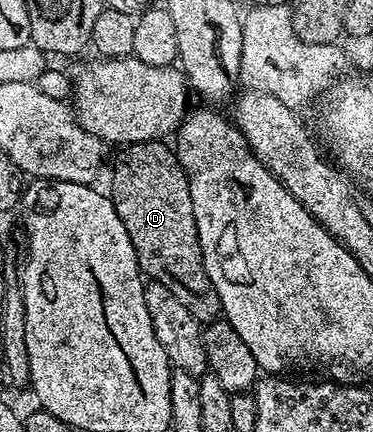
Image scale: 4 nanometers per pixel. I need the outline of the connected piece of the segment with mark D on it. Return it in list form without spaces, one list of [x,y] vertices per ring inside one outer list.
[[[157,140],[128,146],[113,171],[109,196],[129,232],[140,272],[165,286],[200,323],[210,323],[222,312],[220,296],[201,255],[187,172],[174,148],[165,144]]]

